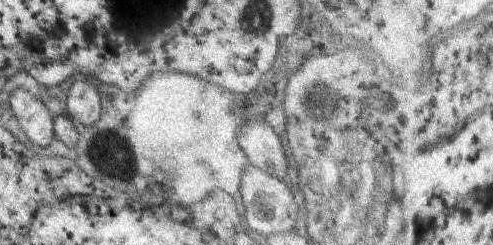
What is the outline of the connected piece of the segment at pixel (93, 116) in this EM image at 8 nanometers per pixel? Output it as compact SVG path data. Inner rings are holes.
M73 83L69 89L67 97L67 115L73 119L74 123L79 122L84 126L97 123L101 117L102 107L99 93L89 85L89 83Z

